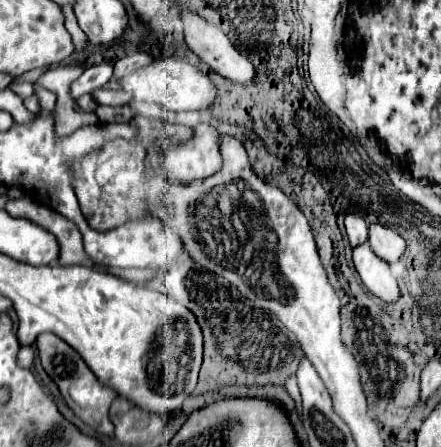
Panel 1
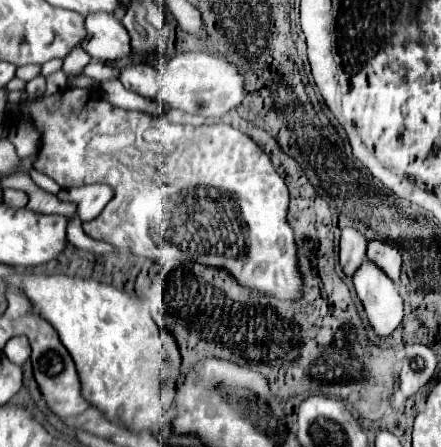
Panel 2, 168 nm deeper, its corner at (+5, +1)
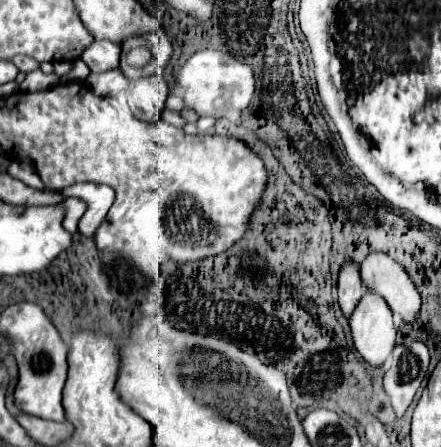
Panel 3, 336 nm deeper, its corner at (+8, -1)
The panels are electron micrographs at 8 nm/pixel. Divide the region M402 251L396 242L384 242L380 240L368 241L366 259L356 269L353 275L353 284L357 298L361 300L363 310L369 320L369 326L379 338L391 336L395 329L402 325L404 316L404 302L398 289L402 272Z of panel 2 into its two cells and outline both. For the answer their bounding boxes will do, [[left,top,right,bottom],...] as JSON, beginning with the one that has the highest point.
[[366,240,403,283],[352,259,404,338]]

